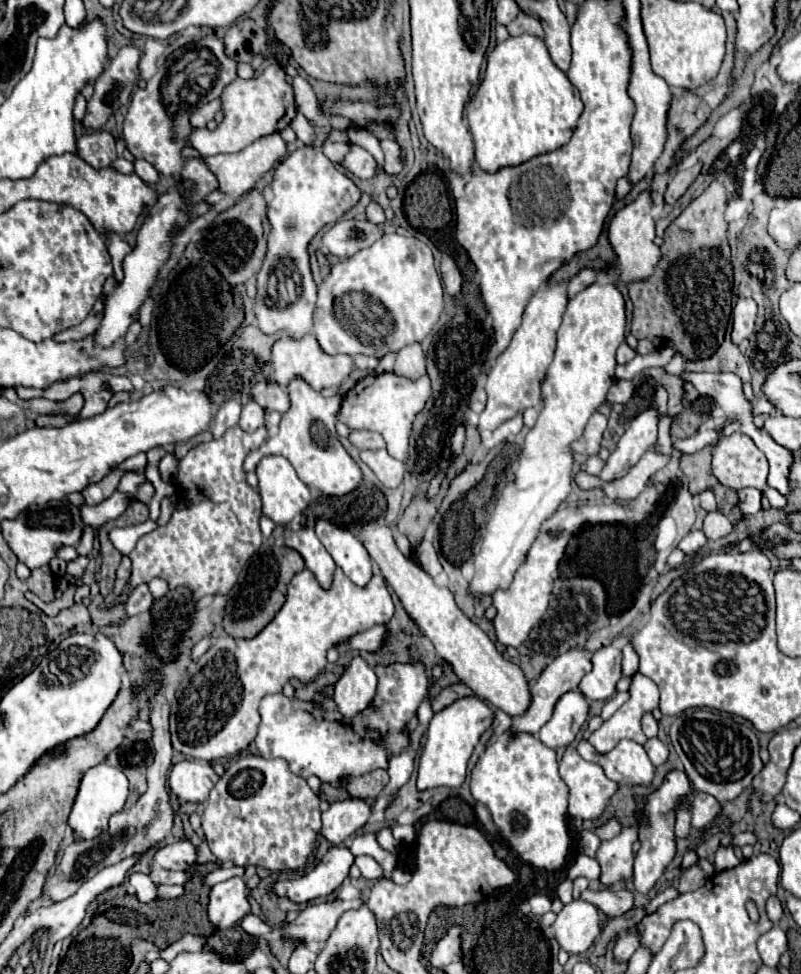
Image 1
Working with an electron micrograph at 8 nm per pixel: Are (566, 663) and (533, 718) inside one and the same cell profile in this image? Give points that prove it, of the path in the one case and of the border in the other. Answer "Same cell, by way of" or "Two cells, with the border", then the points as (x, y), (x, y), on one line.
Same cell, by way of (559, 673)

